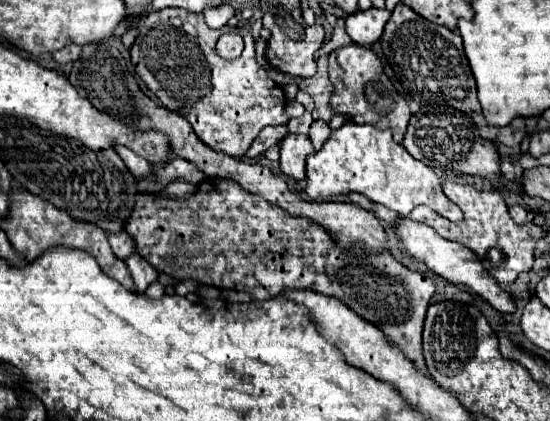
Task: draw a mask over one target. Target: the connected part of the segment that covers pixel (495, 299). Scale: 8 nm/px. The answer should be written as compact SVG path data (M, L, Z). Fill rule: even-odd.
M402 219L396 225L396 235L400 237L400 241L406 247L406 251L412 257L416 257L418 261L424 261L426 267L432 273L448 279L454 285L466 285L466 287L470 287L480 297L484 297L494 309L498 309L502 313L514 313L516 311L516 305L514 305L514 299L510 297L510 293L504 291L496 283L496 279L492 275L488 275L488 271L484 269L482 261L468 247L464 247L460 243L454 243L454 241L448 241L448 239L442 239L436 231L432 231L432 227L426 227L424 223L414 223L412 219Z

